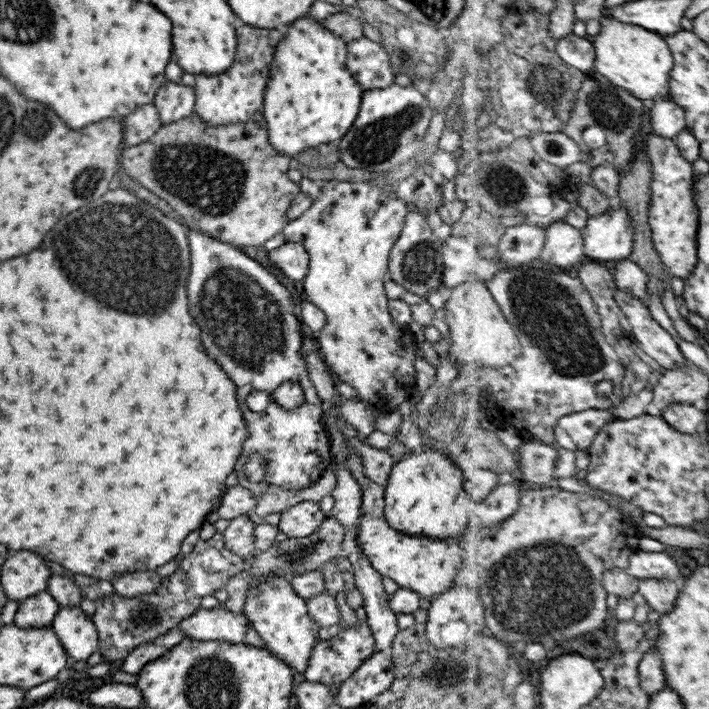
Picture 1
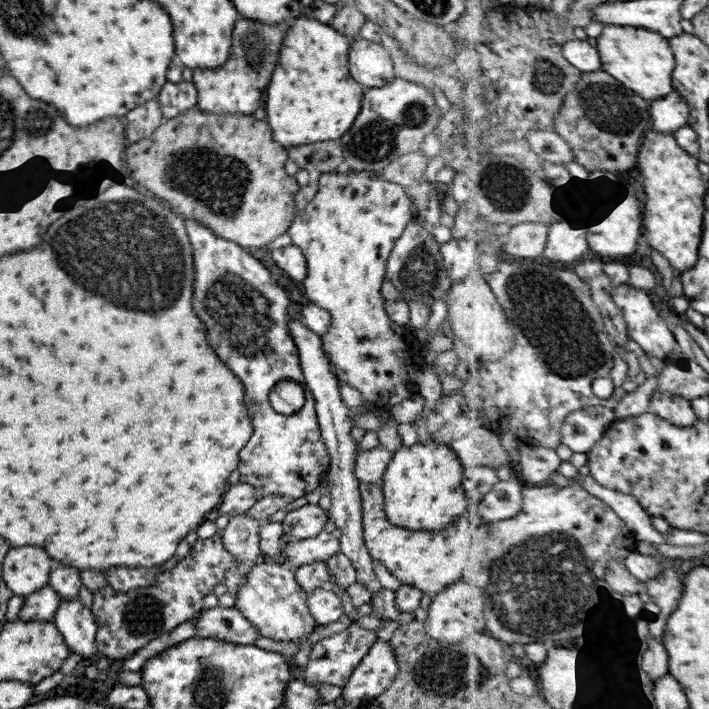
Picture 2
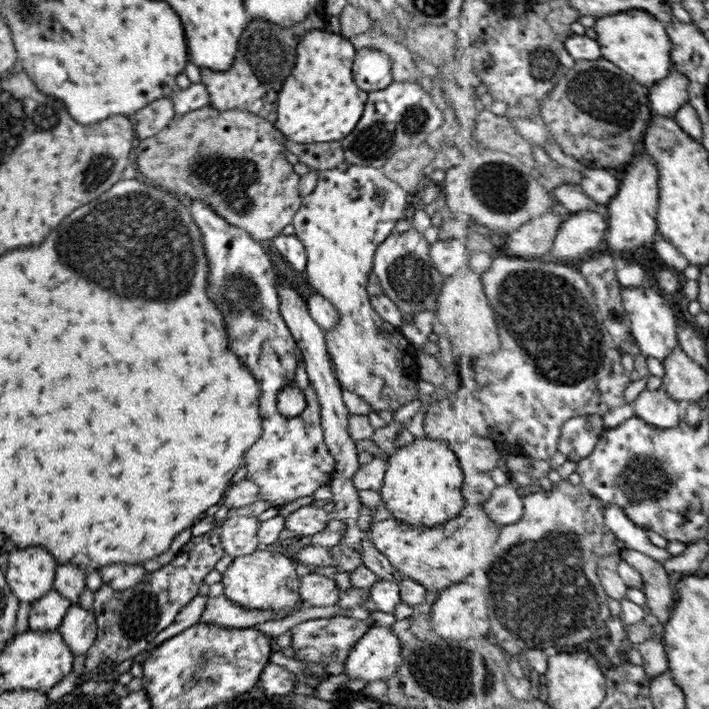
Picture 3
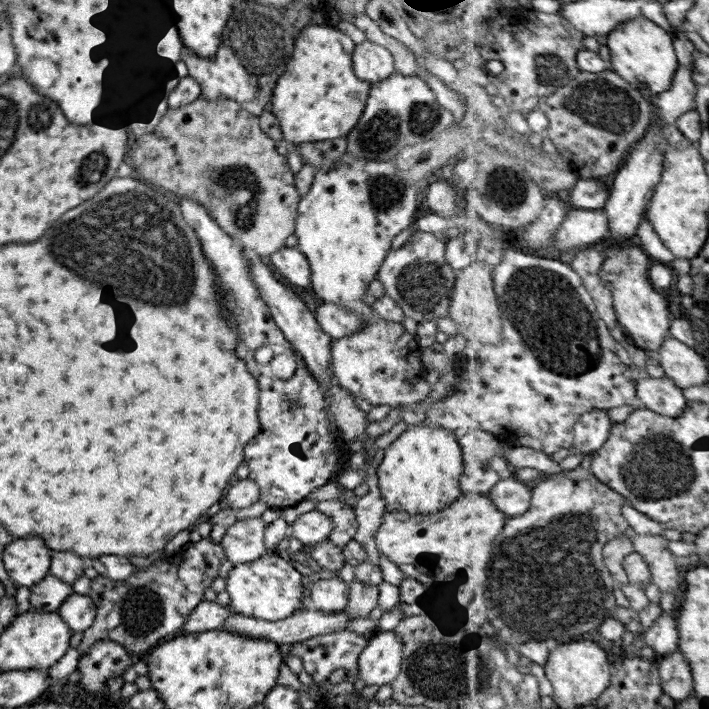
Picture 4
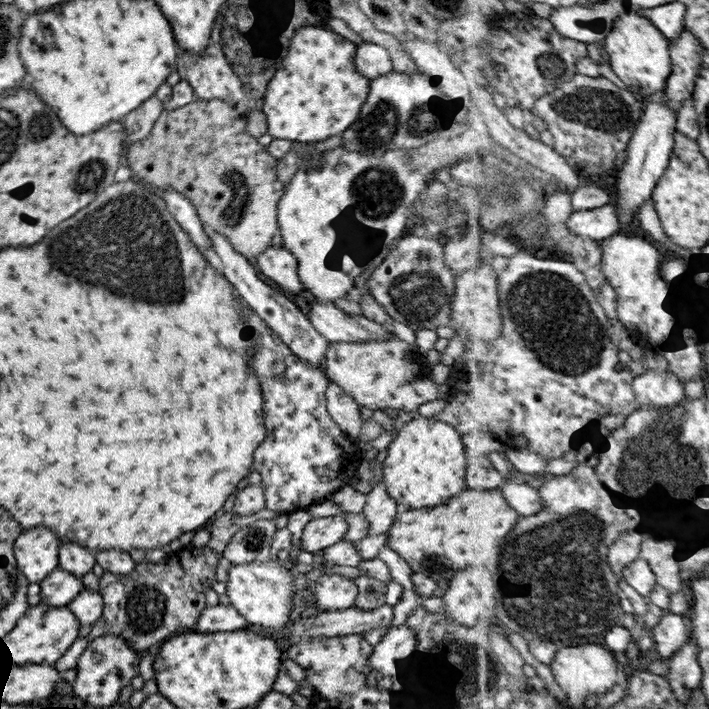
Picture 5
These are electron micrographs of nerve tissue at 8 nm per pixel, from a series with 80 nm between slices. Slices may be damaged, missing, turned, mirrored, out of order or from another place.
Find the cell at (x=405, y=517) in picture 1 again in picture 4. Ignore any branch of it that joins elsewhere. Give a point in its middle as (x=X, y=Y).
(x=419, y=474)

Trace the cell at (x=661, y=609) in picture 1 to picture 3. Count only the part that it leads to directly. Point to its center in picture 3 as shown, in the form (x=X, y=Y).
(x=660, y=597)

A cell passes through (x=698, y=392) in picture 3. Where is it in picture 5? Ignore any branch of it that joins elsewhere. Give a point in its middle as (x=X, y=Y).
(x=685, y=360)

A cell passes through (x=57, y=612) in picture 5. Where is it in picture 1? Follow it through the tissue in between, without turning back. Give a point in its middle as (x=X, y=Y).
(x=19, y=658)

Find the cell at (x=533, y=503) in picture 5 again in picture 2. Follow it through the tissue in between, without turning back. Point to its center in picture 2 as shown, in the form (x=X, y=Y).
(x=505, y=501)

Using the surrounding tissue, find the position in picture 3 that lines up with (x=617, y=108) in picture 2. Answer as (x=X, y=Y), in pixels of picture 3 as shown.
(x=614, y=96)

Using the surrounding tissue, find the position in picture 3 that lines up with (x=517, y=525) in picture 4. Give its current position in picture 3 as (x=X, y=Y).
(x=515, y=532)

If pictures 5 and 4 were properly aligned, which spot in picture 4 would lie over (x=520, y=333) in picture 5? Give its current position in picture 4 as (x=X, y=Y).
(x=517, y=329)

